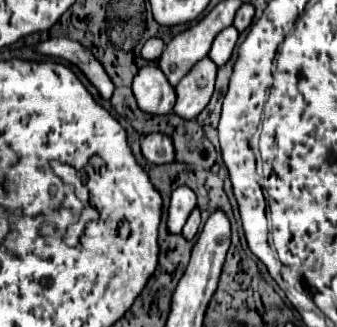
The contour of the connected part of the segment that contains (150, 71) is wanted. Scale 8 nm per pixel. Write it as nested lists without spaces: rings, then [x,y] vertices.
[[[154,64],[140,68],[140,72],[134,76],[132,92],[138,108],[146,114],[170,114],[176,102],[174,88]]]

